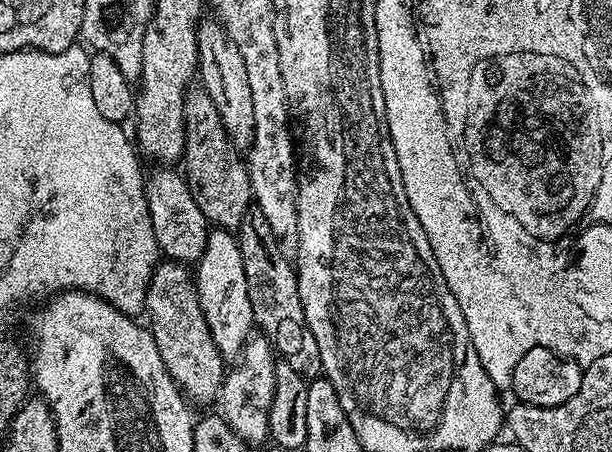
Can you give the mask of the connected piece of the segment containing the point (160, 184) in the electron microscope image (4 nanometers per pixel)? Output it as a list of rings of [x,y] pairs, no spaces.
[[[154,167],[151,173],[149,171],[144,181],[148,215],[158,248],[169,260],[197,263],[206,250],[210,229],[206,216],[200,211],[200,207],[196,207],[196,199],[192,199],[192,191],[186,185],[185,176],[175,169]]]

